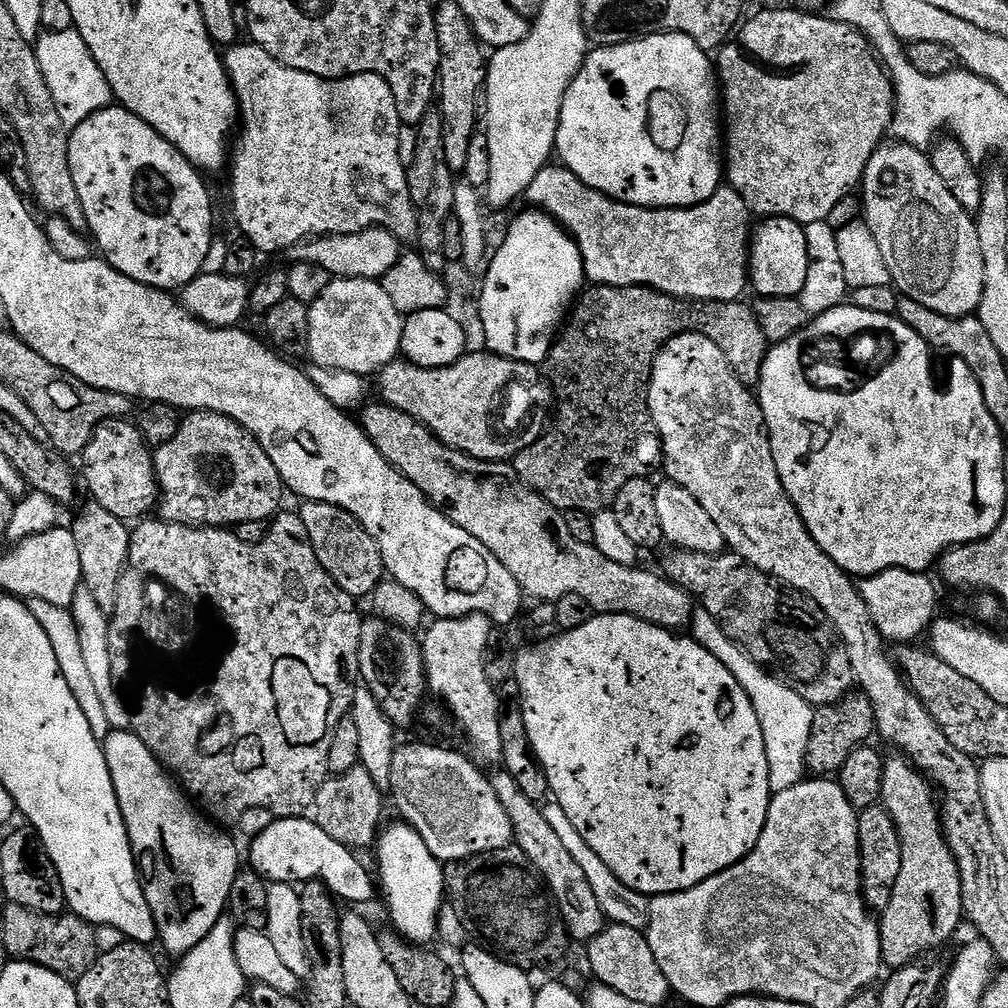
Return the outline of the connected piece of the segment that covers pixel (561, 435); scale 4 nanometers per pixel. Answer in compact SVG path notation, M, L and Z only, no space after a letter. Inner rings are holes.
M638 286L589 287L575 301L570 319L563 325L542 365L543 371L548 371L547 387L554 396L556 391L561 400L560 409L557 412L555 409L554 419L544 435L512 457L510 463L516 479L565 514L595 514L611 509L614 498L618 498L618 490L622 490L626 482L639 476L647 477L652 474L648 472L658 468L657 453L655 456L650 449L644 448L644 428L652 428L652 416L648 413L648 383L652 377L652 364L664 345L683 332L702 332L716 342L722 354L732 356L732 368L744 368L744 360L748 360L748 368L752 368L752 364L764 364L770 345L762 334L762 326L758 326L753 305L744 303L740 300L680 300L653 288Z

